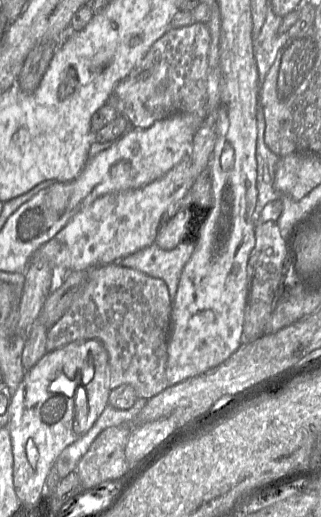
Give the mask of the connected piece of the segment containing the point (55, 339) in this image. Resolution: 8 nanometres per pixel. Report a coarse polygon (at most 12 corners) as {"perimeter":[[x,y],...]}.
{"perimeter":[[119,262],[89,270],[46,349],[99,340],[110,389],[169,386],[172,299]]}

